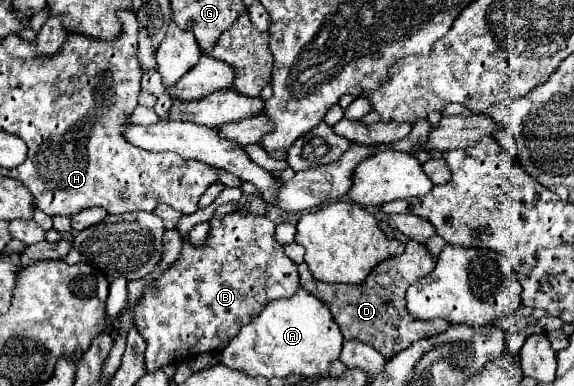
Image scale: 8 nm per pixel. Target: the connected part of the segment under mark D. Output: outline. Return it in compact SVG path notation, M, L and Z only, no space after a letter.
M409 240L405 244L405 252L401 256L381 262L371 272L371 276L367 278L365 284L319 282L313 278L313 274L307 270L305 264L299 264L299 276L301 276L301 286L309 294L313 294L315 298L325 302L333 320L339 324L339 330L345 340L357 338L357 340L373 346L385 358L391 358L397 352L411 346L413 342L417 342L421 338L429 338L431 334L445 332L445 328L447 328L447 322L443 322L441 318L435 318L435 320L411 318L411 314L407 312L407 306L405 306L407 288L413 282L417 282L419 278L431 274L433 268L435 268L435 258L431 258L427 248L415 240Z

